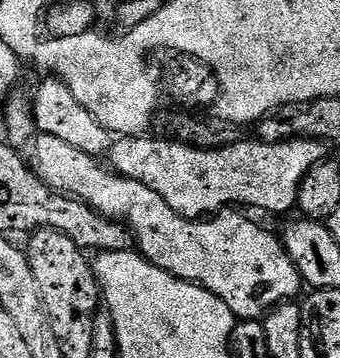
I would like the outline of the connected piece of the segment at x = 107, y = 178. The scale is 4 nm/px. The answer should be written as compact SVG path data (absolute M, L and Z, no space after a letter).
M40 134L34 140L31 149L29 166L39 182L64 195L71 195L74 199L89 203L92 209L100 211L105 217L126 223L135 235L138 254L147 262L165 269L165 273L173 277L198 283L209 293L221 297L221 301L225 301L225 305L229 305L229 309L235 314L236 320L262 320L275 307L294 300L299 287L304 286L299 270L293 265L289 253L283 247L282 238L278 234L270 235L265 228L250 223L242 215L242 210L224 209L210 217L187 219L169 209L169 205L165 205L165 201L161 201L160 195L149 185L141 185L137 181L126 179L106 166L99 167L100 160L96 156L81 153L81 149L73 149L73 145L68 145L57 137Z

